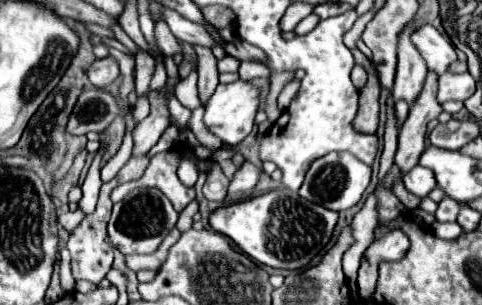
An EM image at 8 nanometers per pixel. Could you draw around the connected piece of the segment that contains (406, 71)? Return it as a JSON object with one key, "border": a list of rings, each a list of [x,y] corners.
{"border":[[[423,20],[411,22],[399,36],[399,48],[397,48],[397,76],[393,84],[393,100],[405,100],[407,104],[413,104],[417,96],[423,90],[423,82],[427,76],[427,66],[423,58],[417,58],[417,50],[409,40],[409,34],[425,24]]]}

